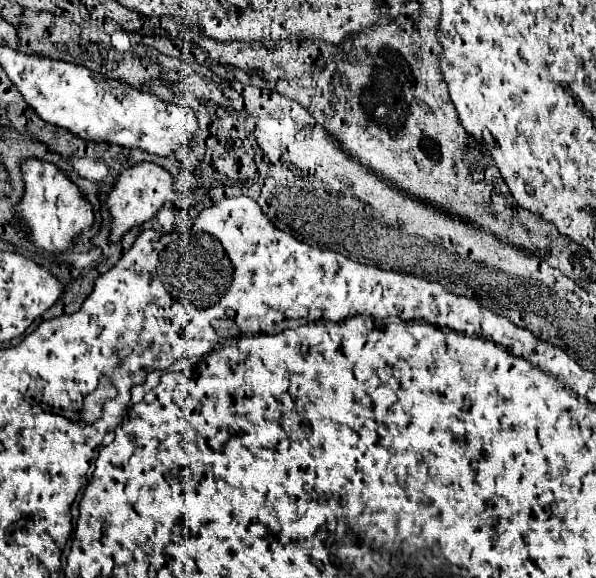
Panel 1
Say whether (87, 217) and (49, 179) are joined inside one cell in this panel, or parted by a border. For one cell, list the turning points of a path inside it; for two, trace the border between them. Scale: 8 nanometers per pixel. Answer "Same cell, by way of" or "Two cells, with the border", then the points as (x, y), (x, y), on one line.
Same cell, by way of (65, 194), (55, 187)

